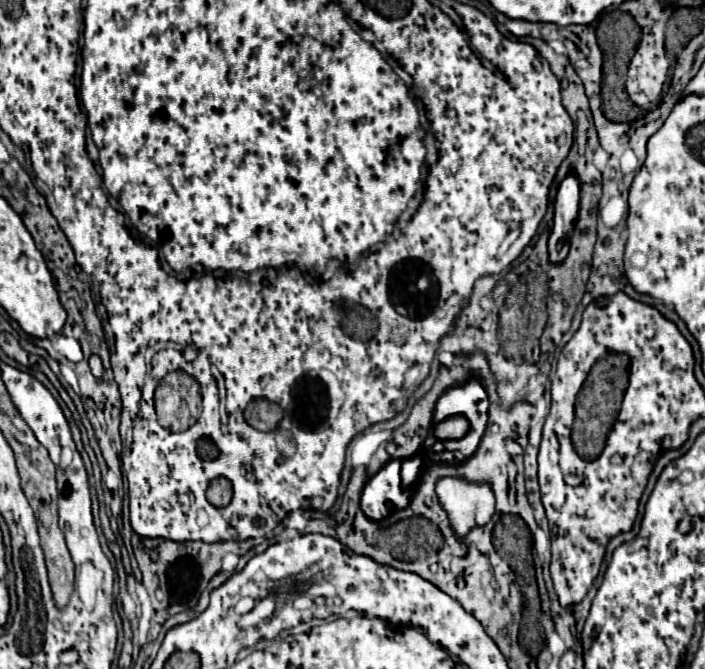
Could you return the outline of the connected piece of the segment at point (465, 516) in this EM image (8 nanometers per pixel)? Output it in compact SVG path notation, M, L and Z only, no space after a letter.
M441 478L437 496L449 514L457 536L465 536L473 526L483 526L495 512L493 490L487 484L471 484L461 478Z

